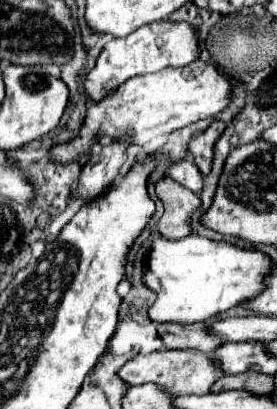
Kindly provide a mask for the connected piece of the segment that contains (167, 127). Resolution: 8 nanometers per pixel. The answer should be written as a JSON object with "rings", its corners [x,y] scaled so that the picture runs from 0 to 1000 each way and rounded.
{"rings":[[[726,144],[668,164],[596,164],[574,178],[480,188],[451,198],[415,232],[379,237],[343,257],[321,257],[285,330],[256,350],[199,359],[191,389],[206,399],[242,399],[278,379],[314,374],[329,359],[329,340],[343,330],[401,335],[401,340],[444,340],[466,330],[473,350],[545,372],[585,359],[603,333],[632,315],[675,311],[740,286],[769,286],[798,276],[812,262],[827,262],[834,247],[841,247],[834,198],[812,193],[812,183],[769,154]]]}

